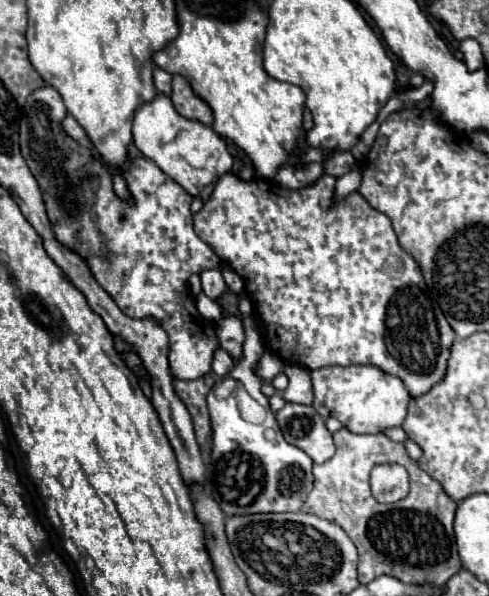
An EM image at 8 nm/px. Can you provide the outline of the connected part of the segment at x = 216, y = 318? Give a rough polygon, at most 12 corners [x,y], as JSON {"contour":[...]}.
{"contour":[[204,292],[196,296],[196,308],[206,320],[220,322],[226,316],[222,304]]}

